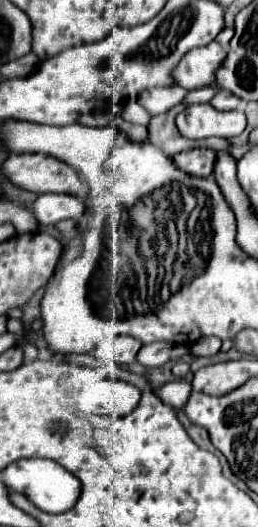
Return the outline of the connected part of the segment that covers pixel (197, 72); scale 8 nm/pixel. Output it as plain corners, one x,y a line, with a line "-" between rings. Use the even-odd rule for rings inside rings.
209,43
207,47
195,47
179,61
175,67
175,83
193,91
205,85
215,83
215,71
223,63
227,51
217,43

